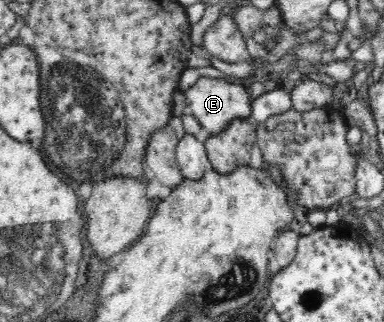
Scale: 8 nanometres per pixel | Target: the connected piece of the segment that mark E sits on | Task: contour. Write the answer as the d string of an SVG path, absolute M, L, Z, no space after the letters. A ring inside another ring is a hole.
M201 77L193 87L183 91L183 96L185 96L188 112L197 118L204 136L219 133L233 120L249 119L251 116L251 96L247 92L247 87L226 77L217 79Z

